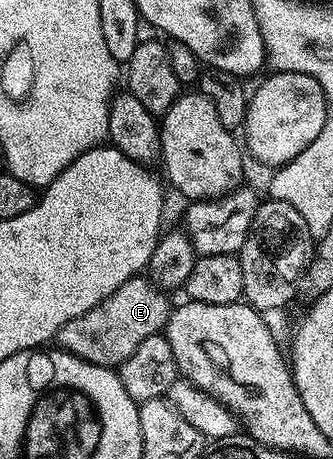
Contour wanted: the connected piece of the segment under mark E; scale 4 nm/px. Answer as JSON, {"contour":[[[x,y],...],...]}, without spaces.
{"contour":[[[138,276],[127,280],[107,300],[91,308],[91,312],[83,312],[83,316],[67,320],[67,324],[63,324],[57,334],[56,345],[68,354],[96,366],[119,368],[125,363],[127,356],[134,355],[135,348],[139,348],[139,344],[143,344],[147,336],[155,336],[164,331],[171,313],[169,298],[170,295],[148,277]]]}

